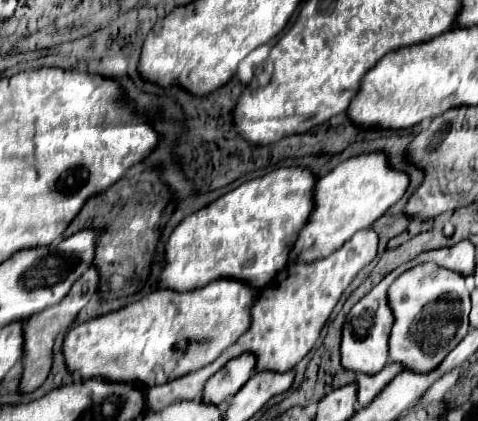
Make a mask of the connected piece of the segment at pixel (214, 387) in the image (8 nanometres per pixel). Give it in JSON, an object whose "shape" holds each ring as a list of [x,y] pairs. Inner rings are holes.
{"shape":[[[245,352],[237,358],[231,358],[207,384],[203,390],[203,400],[211,404],[225,404],[255,372],[255,354]]]}

